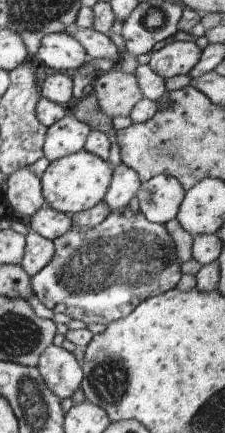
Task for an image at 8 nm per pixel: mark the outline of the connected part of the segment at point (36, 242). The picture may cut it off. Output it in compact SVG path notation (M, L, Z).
M32 230L27 233L25 238L25 252L20 264L30 276L33 276L52 261L55 245L53 241Z

